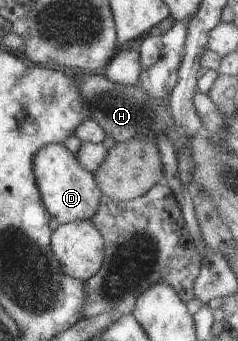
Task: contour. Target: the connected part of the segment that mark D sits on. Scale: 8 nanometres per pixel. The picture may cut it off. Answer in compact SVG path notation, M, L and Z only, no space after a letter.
M47 144L38 149L32 159L32 170L34 173L35 185L37 186L41 201L49 213L59 224L72 222L75 220L91 220L96 212L102 193L95 185L92 172L84 170L75 156L67 150L63 144Z

